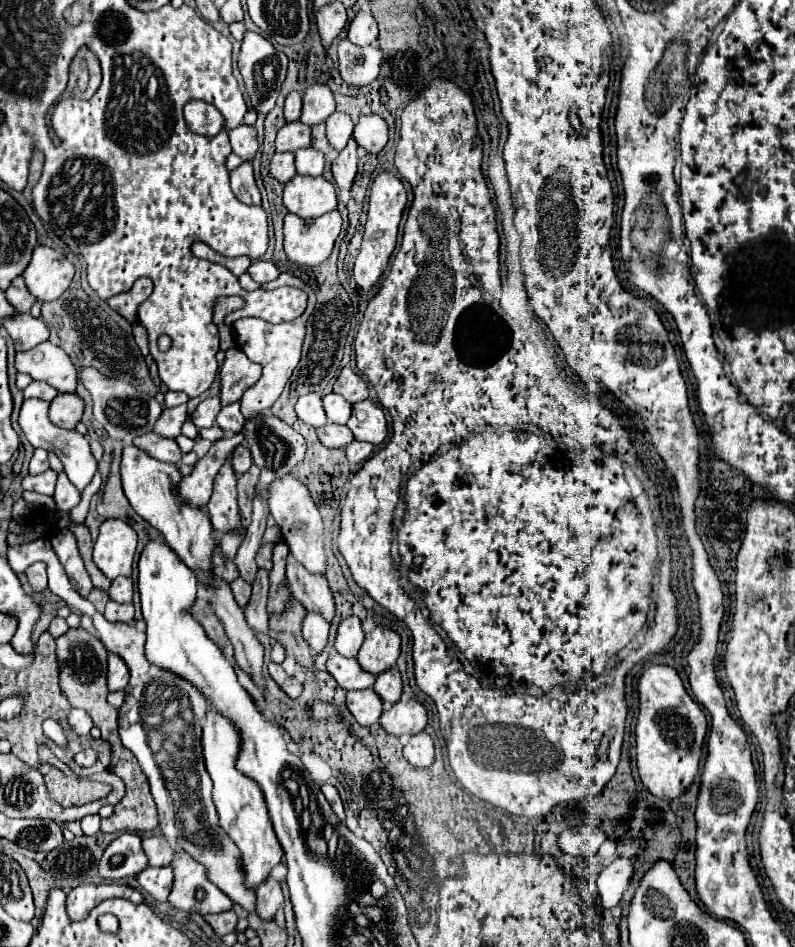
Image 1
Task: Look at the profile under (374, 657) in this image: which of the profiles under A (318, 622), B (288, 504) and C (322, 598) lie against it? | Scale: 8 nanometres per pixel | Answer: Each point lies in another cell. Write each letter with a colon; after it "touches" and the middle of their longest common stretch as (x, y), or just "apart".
A: apart
B: apart
C: apart

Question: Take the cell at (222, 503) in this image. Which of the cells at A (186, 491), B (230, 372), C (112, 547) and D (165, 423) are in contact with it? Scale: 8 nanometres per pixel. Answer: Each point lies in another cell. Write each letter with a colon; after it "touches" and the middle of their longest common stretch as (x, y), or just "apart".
A: touches (214, 480)
B: apart
C: apart
D: apart

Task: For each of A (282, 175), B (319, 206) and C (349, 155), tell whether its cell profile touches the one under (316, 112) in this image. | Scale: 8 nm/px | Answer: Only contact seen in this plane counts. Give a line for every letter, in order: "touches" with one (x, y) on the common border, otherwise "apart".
A: apart
B: apart
C: apart

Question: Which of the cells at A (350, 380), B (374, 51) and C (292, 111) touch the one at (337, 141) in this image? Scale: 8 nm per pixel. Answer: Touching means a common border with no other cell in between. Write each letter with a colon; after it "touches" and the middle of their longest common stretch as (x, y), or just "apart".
A: apart
B: apart
C: apart

